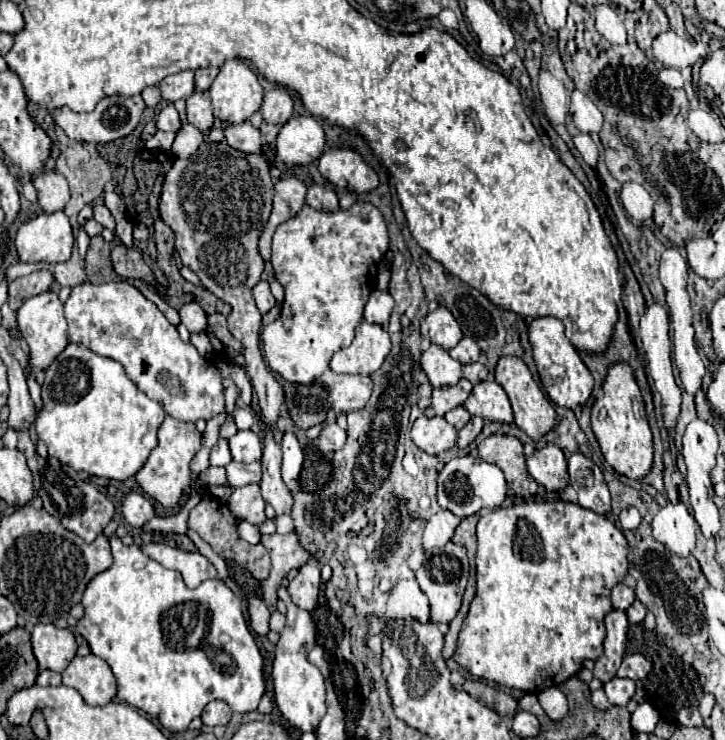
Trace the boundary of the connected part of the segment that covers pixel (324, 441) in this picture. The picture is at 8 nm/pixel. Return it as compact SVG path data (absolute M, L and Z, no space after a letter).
M323 423L321 435L317 437L317 447L325 455L333 455L337 449L345 445L345 439L347 439L347 433L343 427L339 427L337 423Z

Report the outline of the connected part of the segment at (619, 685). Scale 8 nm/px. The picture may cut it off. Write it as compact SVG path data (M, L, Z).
M613 677L609 683L603 685L605 689L605 695L607 699L613 703L613 705L619 705L619 707L625 707L631 697L635 695L635 681L631 679L621 679L621 677Z

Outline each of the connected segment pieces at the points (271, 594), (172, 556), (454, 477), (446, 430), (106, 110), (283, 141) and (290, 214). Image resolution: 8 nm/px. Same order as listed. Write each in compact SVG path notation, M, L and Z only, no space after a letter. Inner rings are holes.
M291 531L287 535L279 535L279 533L263 535L261 545L269 551L271 563L273 563L269 579L261 583L263 601L265 601L267 609L269 609L269 613L273 613L275 605L277 605L277 587L281 585L283 577L291 569L299 569L301 565L305 565L311 555L299 543L299 533L297 531Z
M147 543L147 545L141 545L141 549L145 555L159 561L161 565L181 571L187 587L197 587L199 583L217 577L215 567L199 551L189 553L183 549L169 547L165 543Z
M471 451L465 457L457 457L451 459L443 471L437 477L437 501L443 509L449 509L451 513L455 513L459 519L465 519L469 515L475 515L479 509L483 507L499 507L505 497L507 497L507 481L505 475L499 467L483 461L477 451Z
M421 415L411 427L411 441L427 455L439 455L457 441L457 431L443 417Z
M111 95L107 99L101 99L91 113L75 113L69 107L61 107L61 109L55 111L55 123L75 141L107 143L107 141L127 137L137 127L143 109L145 109L145 103L143 103L141 95L133 95L133 97Z
M311 115L291 117L277 135L277 157L287 165L309 165L323 155L325 133Z
M285 177L277 181L273 189L273 211L267 227L259 237L259 253L265 261L271 259L271 239L275 229L287 219L293 219L303 209L305 197L307 197L307 187L297 177Z

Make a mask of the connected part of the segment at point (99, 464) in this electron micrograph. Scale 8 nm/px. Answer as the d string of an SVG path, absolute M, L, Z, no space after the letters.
M69 343L59 359L55 359L51 367L47 367L41 387L41 399L43 407L37 413L35 431L39 439L47 445L49 455L73 467L75 471L87 471L89 475L115 481L125 481L133 477L145 465L149 453L157 447L157 429L165 419L163 407L135 387L135 383L125 375L121 363L95 355L83 345L75 343Z

